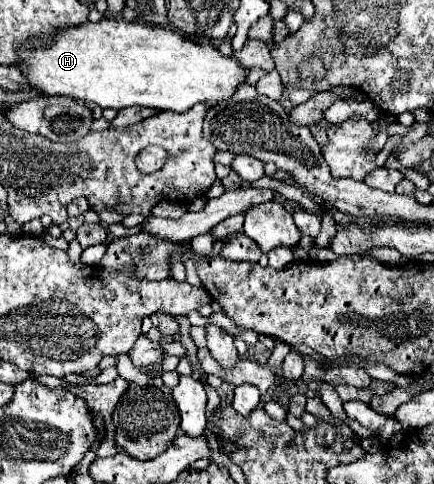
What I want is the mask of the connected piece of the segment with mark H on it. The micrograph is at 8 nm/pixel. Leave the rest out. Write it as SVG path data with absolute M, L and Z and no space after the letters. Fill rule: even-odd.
M103 18L93 24L87 22L79 28L61 30L51 46L33 42L33 48L23 46L21 52L23 74L31 80L33 86L43 88L49 96L69 96L83 102L99 104L101 108L127 108L127 106L145 106L153 110L171 110L185 112L193 104L207 104L207 108L229 100L239 84L247 82L247 68L237 64L233 56L223 56L211 42L191 42L179 32L163 26L141 26L135 22L125 22L123 18Z

